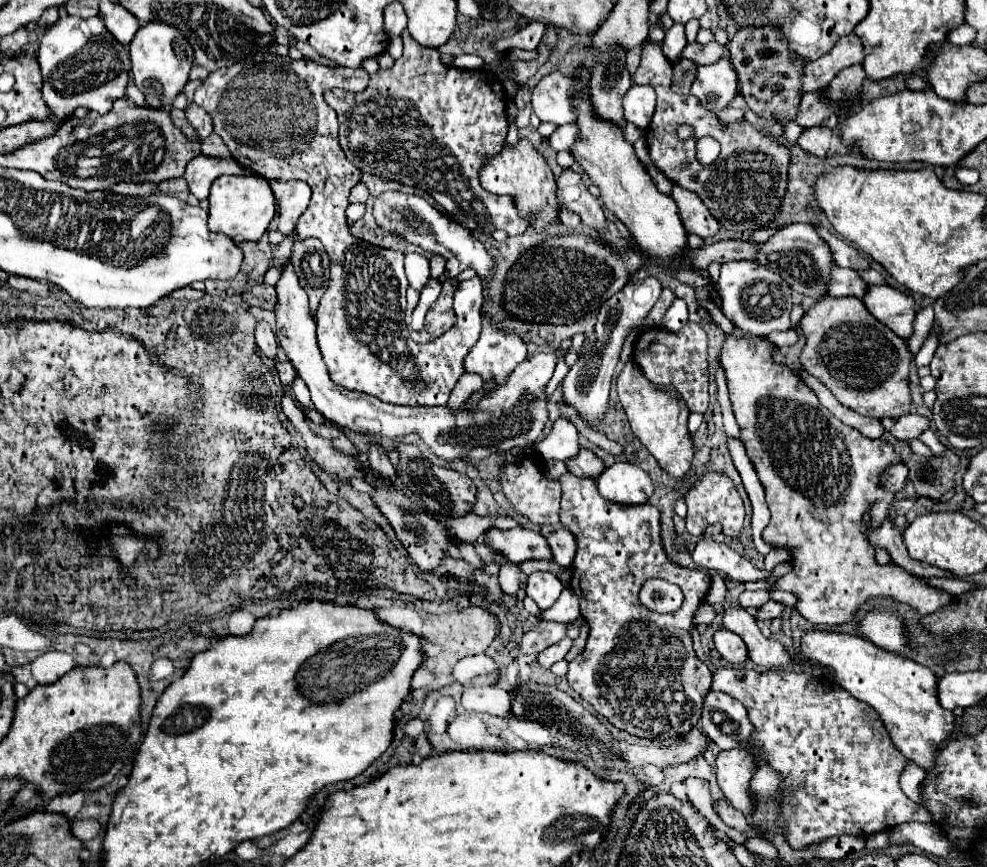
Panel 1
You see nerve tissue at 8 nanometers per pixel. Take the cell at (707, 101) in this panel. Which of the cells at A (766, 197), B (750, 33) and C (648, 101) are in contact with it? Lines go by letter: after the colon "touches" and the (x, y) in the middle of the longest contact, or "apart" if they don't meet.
A: touches (701, 104)
B: touches (733, 69)
C: apart

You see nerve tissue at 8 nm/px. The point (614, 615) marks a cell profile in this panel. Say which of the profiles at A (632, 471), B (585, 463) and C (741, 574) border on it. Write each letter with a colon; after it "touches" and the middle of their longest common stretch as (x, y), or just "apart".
A: touches (614, 501)
B: touches (579, 476)
C: touches (704, 570)

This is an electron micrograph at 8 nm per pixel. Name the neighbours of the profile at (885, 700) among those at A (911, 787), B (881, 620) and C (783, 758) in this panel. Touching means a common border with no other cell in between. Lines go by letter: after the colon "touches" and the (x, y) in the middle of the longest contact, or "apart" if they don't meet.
A: touches (918, 765)
B: touches (883, 648)
C: touches (878, 716)

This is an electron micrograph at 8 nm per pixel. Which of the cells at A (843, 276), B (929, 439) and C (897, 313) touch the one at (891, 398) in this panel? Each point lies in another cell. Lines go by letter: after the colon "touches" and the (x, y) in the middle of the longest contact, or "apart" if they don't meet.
A: touches (846, 296)
B: apart
C: touches (881, 322)

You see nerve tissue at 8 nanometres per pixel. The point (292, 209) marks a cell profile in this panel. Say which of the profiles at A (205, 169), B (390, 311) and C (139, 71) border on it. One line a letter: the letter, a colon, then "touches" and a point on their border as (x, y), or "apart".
A: apart
B: touches (309, 200)
C: apart

